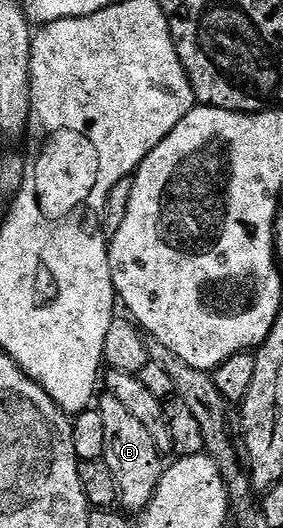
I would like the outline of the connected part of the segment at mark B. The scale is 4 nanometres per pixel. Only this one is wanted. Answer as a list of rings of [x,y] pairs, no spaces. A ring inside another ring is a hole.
[[[105,392],[100,395],[99,409],[103,416],[103,461],[107,468],[111,468],[111,476],[115,476],[120,509],[125,512],[145,510],[163,473],[163,451],[155,444],[155,440],[151,440],[147,428],[143,428],[143,424],[139,424],[139,420],[135,420],[131,411],[121,401],[115,400],[113,394]]]

